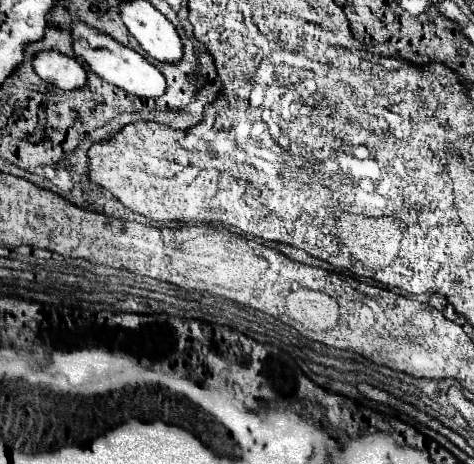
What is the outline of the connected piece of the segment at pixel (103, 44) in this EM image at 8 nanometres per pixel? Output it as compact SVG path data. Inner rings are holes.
M75 22L71 36L73 36L75 58L79 62L87 64L105 82L109 82L109 84L113 84L113 86L117 86L133 96L139 96L139 98L159 98L165 94L167 84L165 84L163 74L153 64L149 64L141 54L137 54L135 50L119 44L117 40L113 40L105 34L99 34L97 30L91 30L83 22Z

